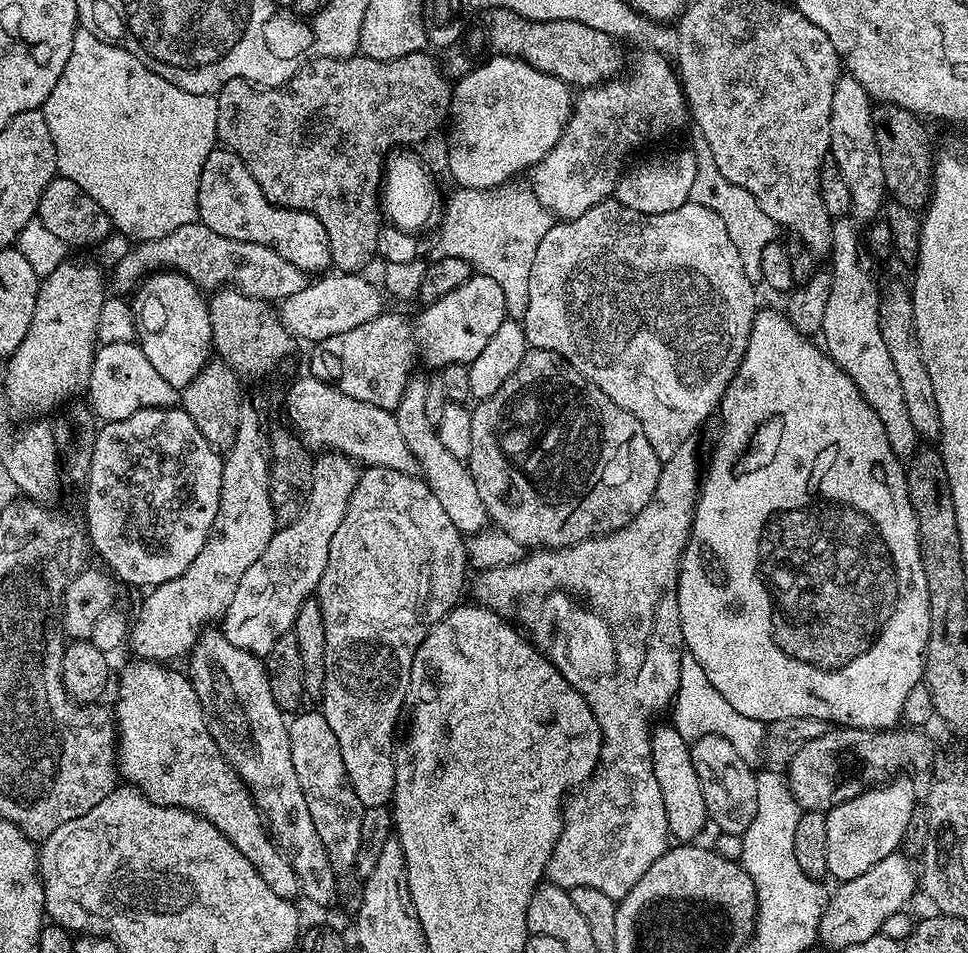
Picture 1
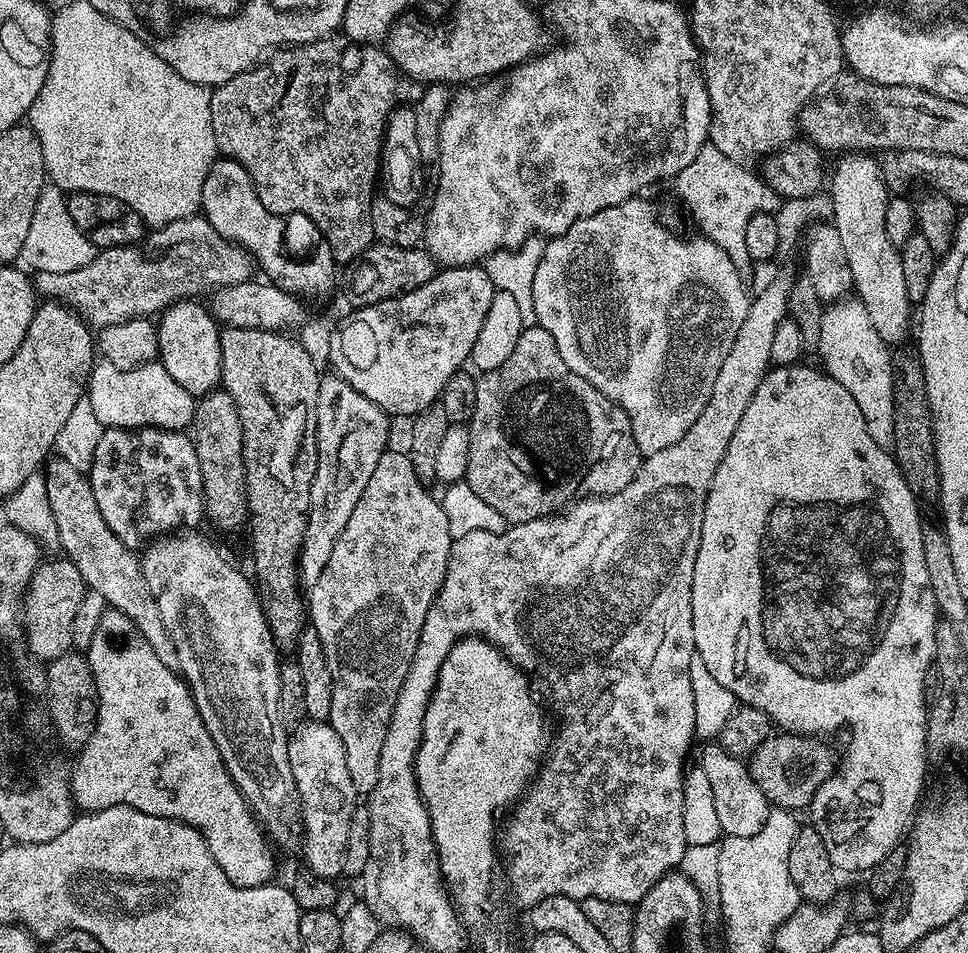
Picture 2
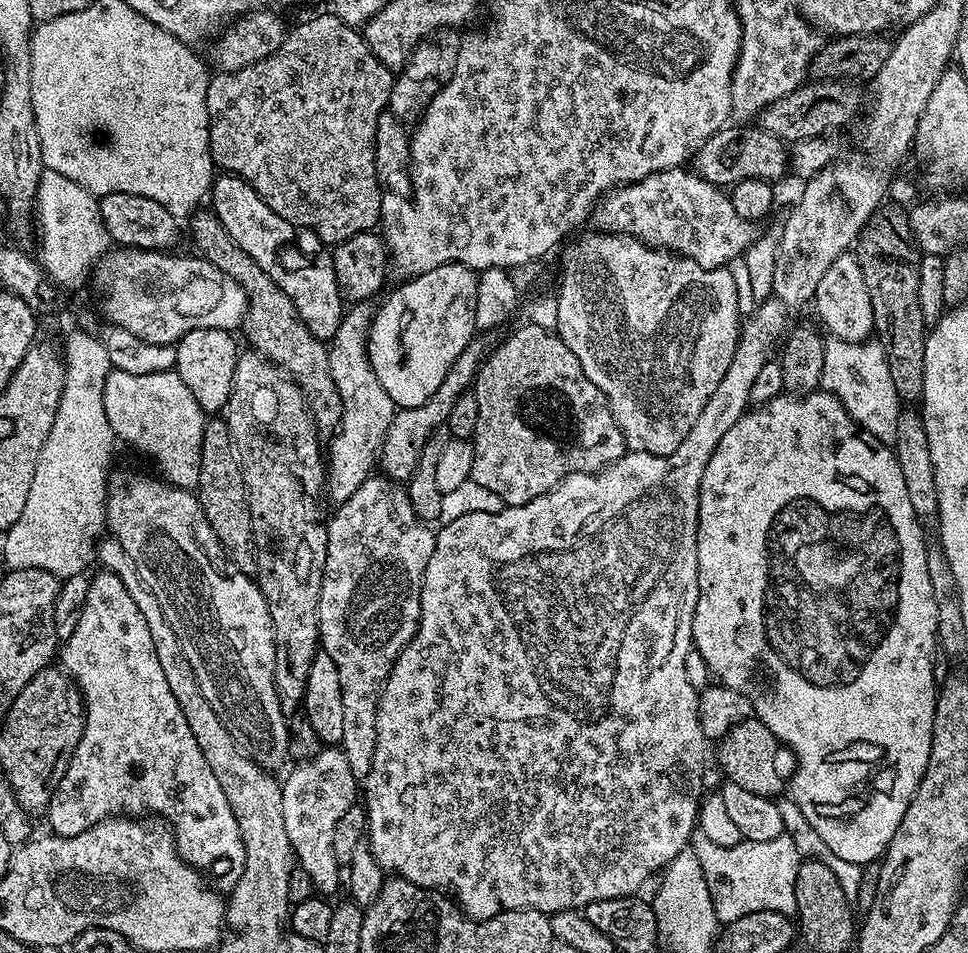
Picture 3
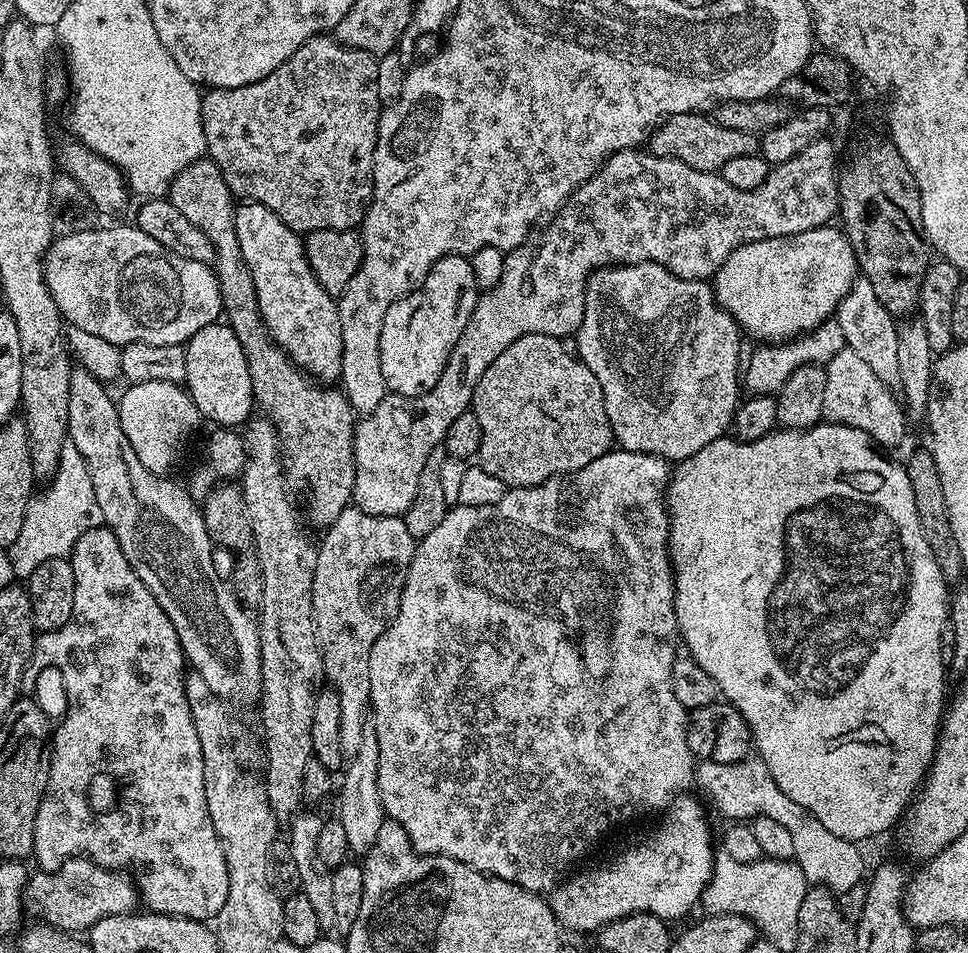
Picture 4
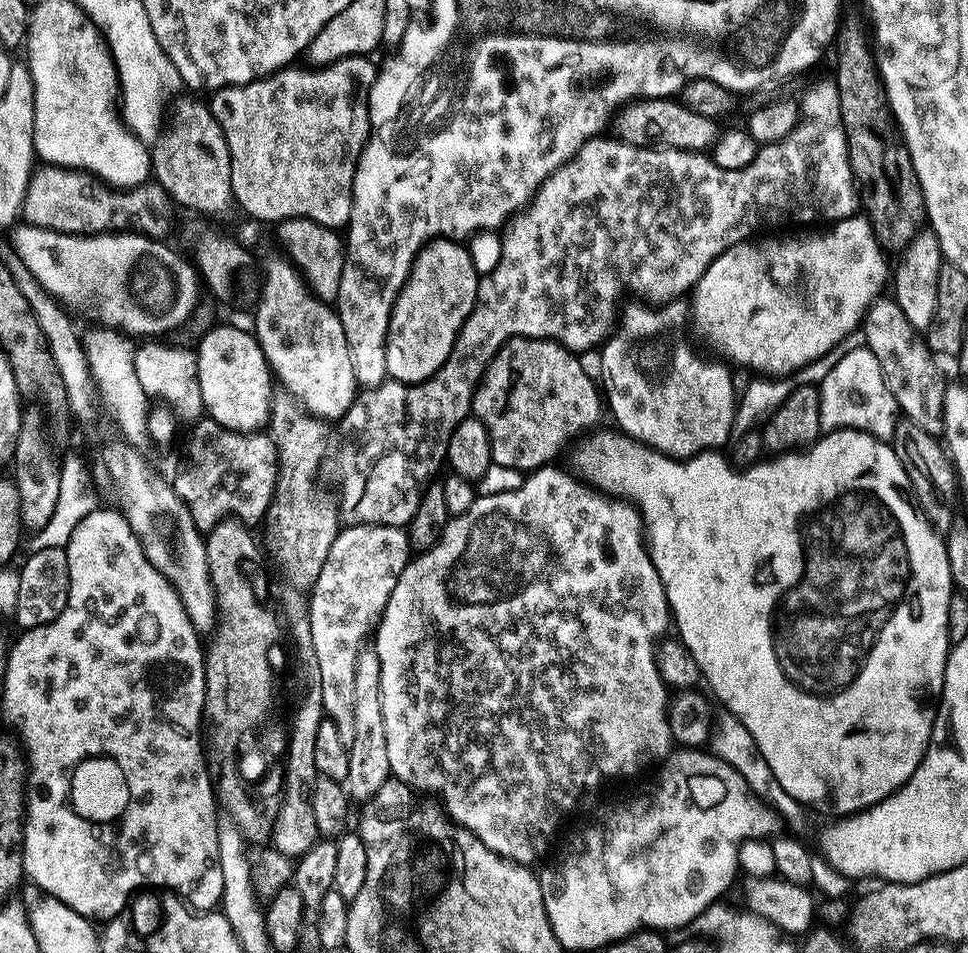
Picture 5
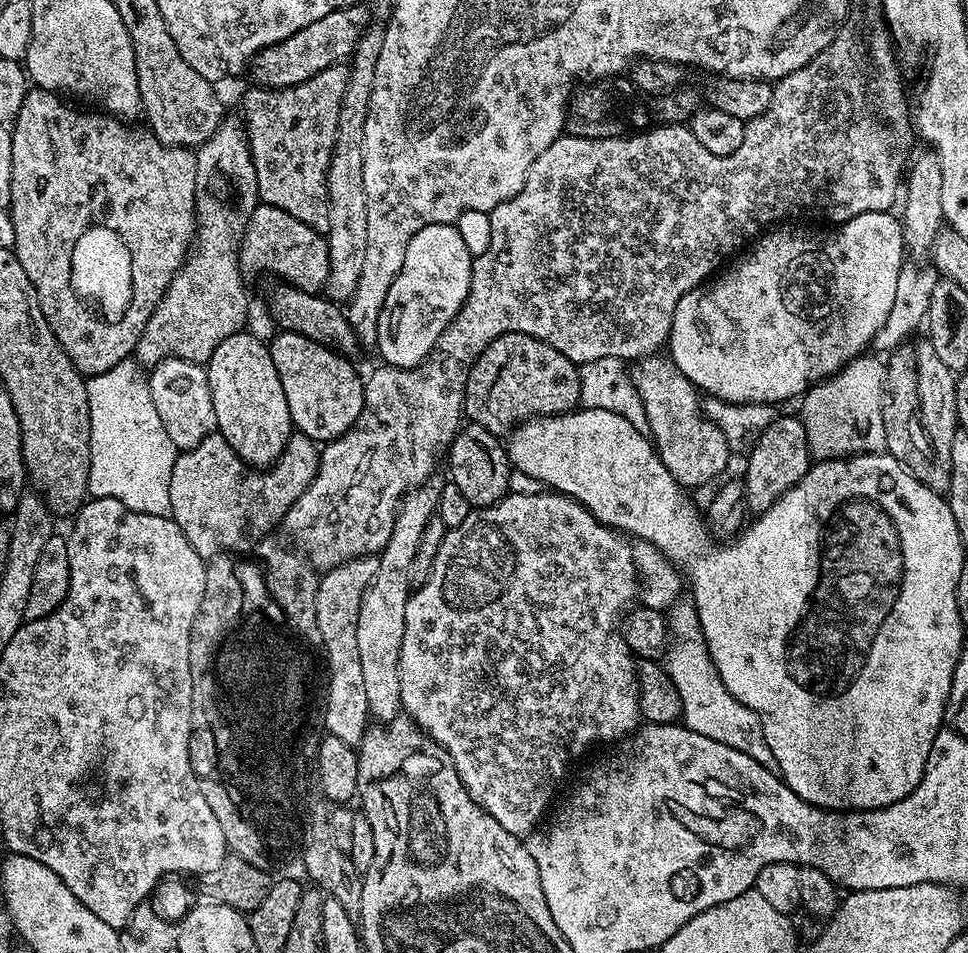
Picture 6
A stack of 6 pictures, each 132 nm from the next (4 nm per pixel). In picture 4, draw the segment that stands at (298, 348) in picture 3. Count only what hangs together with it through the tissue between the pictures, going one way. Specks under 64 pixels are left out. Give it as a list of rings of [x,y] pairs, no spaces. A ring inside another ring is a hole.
[[[211,158],[195,160],[173,178],[171,184],[168,185],[166,196],[189,222],[198,226],[199,230],[210,238],[210,243],[214,246],[216,255],[214,271],[220,287],[222,309],[226,313],[226,323],[234,330],[234,334],[238,334],[238,342],[242,342],[242,352],[246,354],[246,366],[250,366],[252,399],[258,405],[259,411],[261,408],[264,411],[261,413],[276,427],[286,480],[295,491],[296,488],[300,491],[300,496],[304,499],[303,511],[306,513],[307,523],[313,529],[316,527],[320,528],[319,530],[327,530],[338,518],[338,514],[342,514],[345,508],[352,504],[356,477],[354,434],[358,423],[357,413],[352,411],[350,402],[344,397],[339,387],[329,386],[327,383],[312,379],[272,341],[272,335],[266,330],[264,319],[261,318],[258,310],[258,298],[254,290],[254,278],[250,274],[250,266],[246,266],[246,258],[242,258],[242,246],[238,246],[238,234],[234,234],[234,218],[236,217],[234,197],[222,178],[222,170],[218,170],[216,163]]]

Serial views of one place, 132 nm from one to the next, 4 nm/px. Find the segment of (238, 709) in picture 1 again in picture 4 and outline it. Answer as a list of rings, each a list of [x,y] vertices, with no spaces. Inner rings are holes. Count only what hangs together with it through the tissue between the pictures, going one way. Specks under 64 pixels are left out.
[[[83,366],[73,367],[70,374],[70,410],[68,411],[68,440],[78,450],[78,454],[82,454],[82,458],[86,462],[86,470],[90,470],[90,482],[94,482],[94,498],[98,498],[98,506],[100,507],[101,521],[114,534],[114,538],[118,538],[118,546],[122,546],[122,554],[126,554],[126,562],[130,562],[130,566],[138,574],[138,578],[142,578],[142,582],[150,590],[150,594],[154,594],[154,598],[158,602],[158,606],[162,606],[164,613],[170,618],[170,622],[174,626],[174,630],[180,639],[180,645],[184,651],[184,659],[190,665],[191,671],[202,674],[206,686],[210,686],[210,690],[214,690],[216,697],[222,701],[232,704],[252,704],[259,705],[262,695],[260,687],[262,686],[262,670],[260,669],[260,630],[257,621],[254,619],[247,607],[240,603],[235,592],[226,583],[222,577],[216,573],[216,560],[212,557],[214,545],[212,539],[208,537],[208,531],[204,525],[203,511],[198,507],[197,501],[194,500],[188,492],[187,487],[183,483],[175,484],[174,481],[168,480],[167,475],[159,472],[151,472],[146,470],[146,466],[142,466],[142,462],[138,462],[138,454],[134,454],[134,446],[130,446],[130,438],[126,438],[126,433],[122,431],[122,422],[120,421],[120,409],[114,396],[107,392],[105,381],[99,380],[94,374],[90,374]]]

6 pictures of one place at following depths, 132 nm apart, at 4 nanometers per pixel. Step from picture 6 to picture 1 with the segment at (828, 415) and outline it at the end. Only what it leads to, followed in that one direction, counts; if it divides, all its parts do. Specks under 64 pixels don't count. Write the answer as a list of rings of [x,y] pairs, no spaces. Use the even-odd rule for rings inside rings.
[[[851,215],[837,216],[832,222],[832,251],[830,253],[832,285],[822,319],[822,347],[830,359],[846,373],[850,382],[854,382],[854,386],[858,386],[862,398],[866,398],[866,402],[870,402],[870,410],[874,410],[874,414],[878,414],[882,426],[886,429],[886,438],[890,438],[890,450],[894,450],[894,454],[900,461],[908,462],[911,461],[912,455],[918,451],[918,437],[914,425],[910,422],[906,402],[902,399],[902,385],[898,383],[898,373],[894,371],[890,350],[886,350],[886,342],[882,342],[882,330],[880,329],[882,288],[872,281],[871,274],[864,269],[864,264],[860,261],[862,240],[858,232],[856,236],[856,228],[858,228],[857,221],[853,220]]]

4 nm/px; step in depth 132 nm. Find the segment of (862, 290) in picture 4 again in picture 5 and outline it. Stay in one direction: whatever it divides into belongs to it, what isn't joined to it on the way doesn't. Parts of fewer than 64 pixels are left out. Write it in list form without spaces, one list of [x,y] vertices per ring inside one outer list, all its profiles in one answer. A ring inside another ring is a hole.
[[[877,299],[875,304],[868,307],[868,313],[864,315],[862,327],[865,330],[867,348],[872,351],[874,358],[878,358],[878,366],[882,366],[882,374],[886,378],[886,386],[890,394],[894,394],[897,409],[907,419],[913,420],[918,427],[926,430],[930,435],[939,437],[944,431],[944,390],[946,381],[940,377],[936,369],[937,361],[934,353],[928,348],[925,337],[910,322],[906,322],[906,314],[896,304],[895,299]]]

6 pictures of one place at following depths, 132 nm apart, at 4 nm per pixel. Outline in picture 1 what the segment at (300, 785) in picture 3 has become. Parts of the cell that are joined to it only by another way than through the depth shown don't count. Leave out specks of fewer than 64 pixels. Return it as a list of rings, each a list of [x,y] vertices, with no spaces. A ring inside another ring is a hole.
[[[304,710],[293,715],[288,737],[294,774],[298,774],[298,782],[302,782],[302,794],[306,794],[306,806],[310,806],[310,818],[314,818],[318,838],[322,838],[322,846],[326,846],[326,854],[337,869],[351,869],[358,858],[364,808],[358,802],[358,794],[354,794],[354,786],[350,786],[346,762],[342,762],[342,750],[338,750],[338,738],[334,738],[334,730],[330,730],[330,722],[326,722],[320,710]]]

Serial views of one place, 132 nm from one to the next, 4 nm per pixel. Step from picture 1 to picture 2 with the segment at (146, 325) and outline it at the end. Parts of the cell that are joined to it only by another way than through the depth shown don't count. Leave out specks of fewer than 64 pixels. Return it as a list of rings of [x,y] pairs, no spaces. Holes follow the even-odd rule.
[[[192,298],[176,301],[169,308],[165,308],[159,317],[156,330],[160,347],[158,363],[164,367],[166,374],[170,374],[170,378],[174,378],[174,382],[178,382],[178,386],[182,386],[182,390],[186,390],[191,396],[199,398],[221,387],[221,331],[221,325],[211,311]]]

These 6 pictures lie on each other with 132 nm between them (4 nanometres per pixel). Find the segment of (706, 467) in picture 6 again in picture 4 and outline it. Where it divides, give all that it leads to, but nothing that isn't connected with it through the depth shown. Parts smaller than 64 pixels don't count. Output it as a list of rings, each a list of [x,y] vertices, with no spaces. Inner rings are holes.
[[[614,264],[606,268],[594,268],[584,287],[584,317],[582,326],[574,334],[575,351],[583,364],[598,378],[598,386],[602,386],[602,398],[606,402],[606,414],[610,418],[610,426],[615,443],[626,452],[645,452],[651,456],[661,456],[669,462],[679,462],[698,454],[702,446],[710,446],[710,442],[721,439],[733,427],[733,416],[742,400],[742,380],[738,376],[738,350],[742,339],[742,331],[734,317],[721,308],[716,296],[712,293],[712,285],[708,280],[687,280],[675,276],[657,264]]]

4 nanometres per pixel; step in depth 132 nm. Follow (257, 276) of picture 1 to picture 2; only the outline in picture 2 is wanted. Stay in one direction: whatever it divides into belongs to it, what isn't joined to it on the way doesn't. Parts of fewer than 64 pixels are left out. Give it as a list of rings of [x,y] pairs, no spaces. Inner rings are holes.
[[[197,214],[190,218],[178,218],[178,222],[170,222],[149,231],[139,243],[100,250],[94,260],[80,270],[67,271],[64,274],[36,272],[34,283],[41,297],[57,304],[65,304],[89,326],[99,330],[114,326],[114,322],[126,322],[139,316],[152,318],[178,300],[200,298],[203,292],[211,294],[222,287],[251,281],[254,276],[252,268],[254,272],[254,261],[243,248],[222,238],[222,234],[218,234],[218,230],[210,226],[204,215]]]

